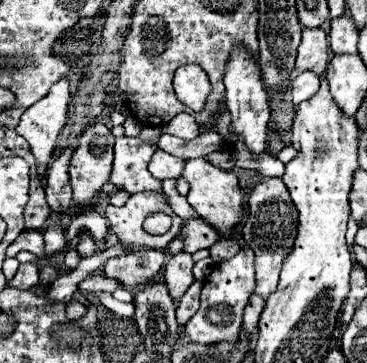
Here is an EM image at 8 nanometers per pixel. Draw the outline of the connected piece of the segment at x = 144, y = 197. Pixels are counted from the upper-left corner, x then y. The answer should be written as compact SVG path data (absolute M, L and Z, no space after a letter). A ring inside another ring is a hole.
M139 192L131 194L127 204L117 208L117 206L107 206L105 208L107 220L111 230L119 236L121 242L129 244L131 248L143 246L143 248L165 248L181 230L183 220L171 212L171 208L165 204L165 200L157 192ZM153 212L167 212L173 218L171 228L165 234L149 234L143 228L143 222L149 214Z

